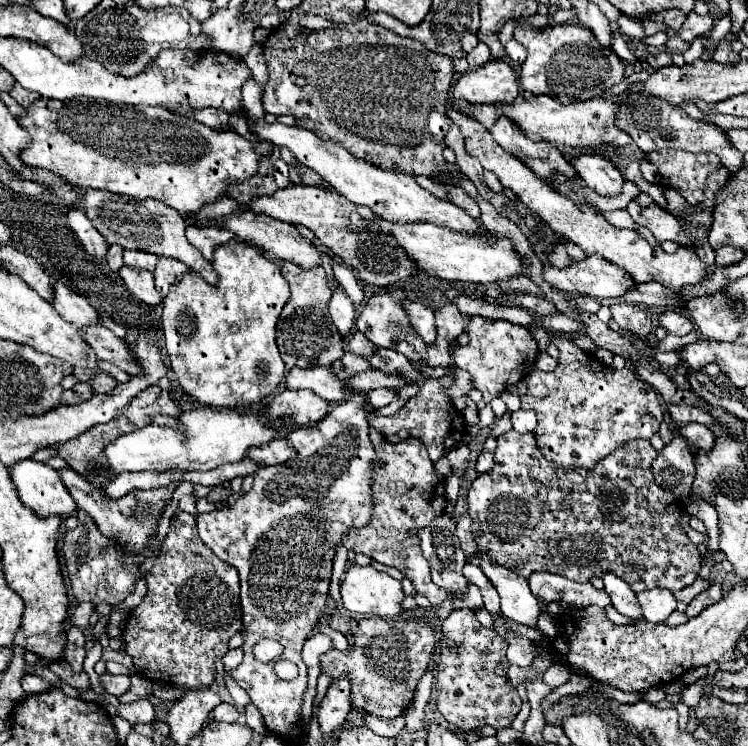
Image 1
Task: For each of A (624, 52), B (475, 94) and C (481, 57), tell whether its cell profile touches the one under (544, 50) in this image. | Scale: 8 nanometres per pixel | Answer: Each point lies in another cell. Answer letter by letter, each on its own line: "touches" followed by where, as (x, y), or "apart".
A: touches (617, 55)
B: touches (518, 79)
C: apart

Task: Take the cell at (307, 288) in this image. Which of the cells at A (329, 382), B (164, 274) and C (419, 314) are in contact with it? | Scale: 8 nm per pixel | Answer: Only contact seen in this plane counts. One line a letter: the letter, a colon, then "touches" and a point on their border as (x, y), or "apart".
A: touches (309, 367)
B: apart
C: apart

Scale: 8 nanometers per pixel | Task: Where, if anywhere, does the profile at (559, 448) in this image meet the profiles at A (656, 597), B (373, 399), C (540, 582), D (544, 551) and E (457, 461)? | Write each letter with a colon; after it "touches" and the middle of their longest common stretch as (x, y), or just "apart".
A: apart
B: apart
C: apart
D: touches (577, 466)
E: apart

